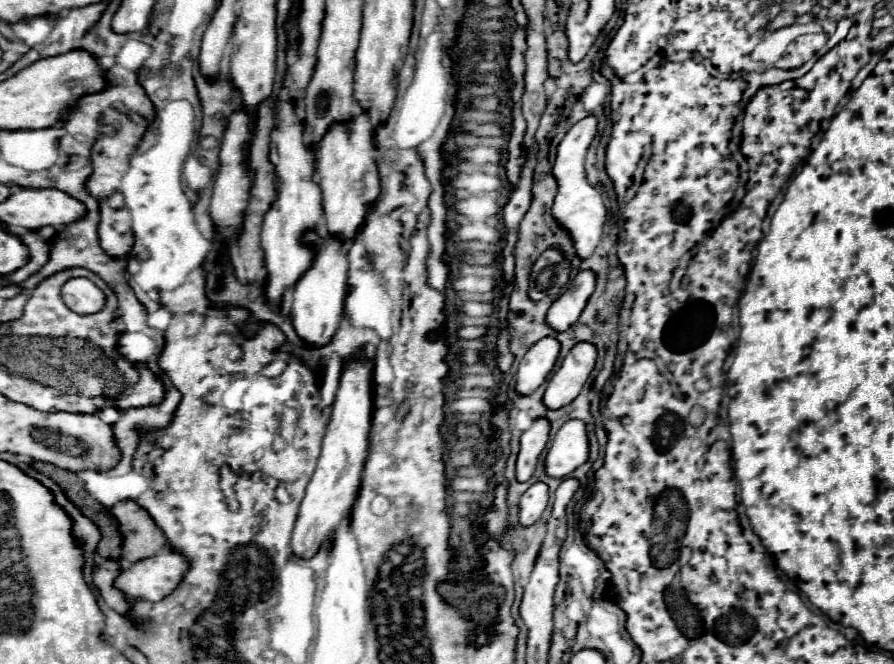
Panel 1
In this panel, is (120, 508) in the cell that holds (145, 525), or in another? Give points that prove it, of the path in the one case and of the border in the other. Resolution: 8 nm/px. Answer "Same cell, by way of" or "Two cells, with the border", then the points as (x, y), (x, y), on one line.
Same cell, by way of (133, 517)

